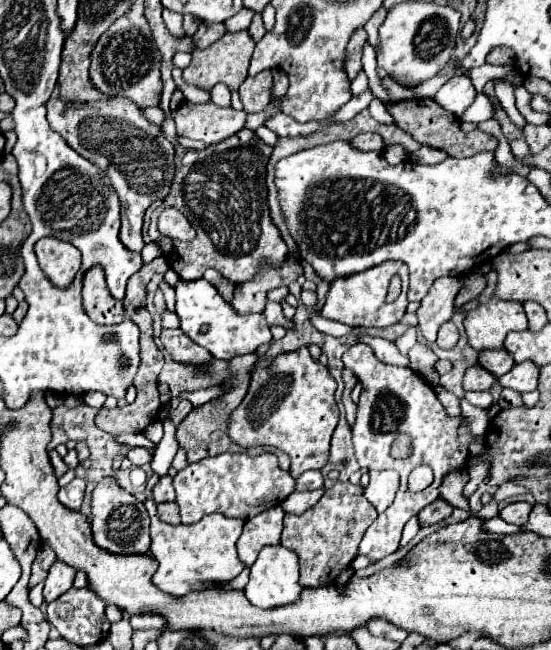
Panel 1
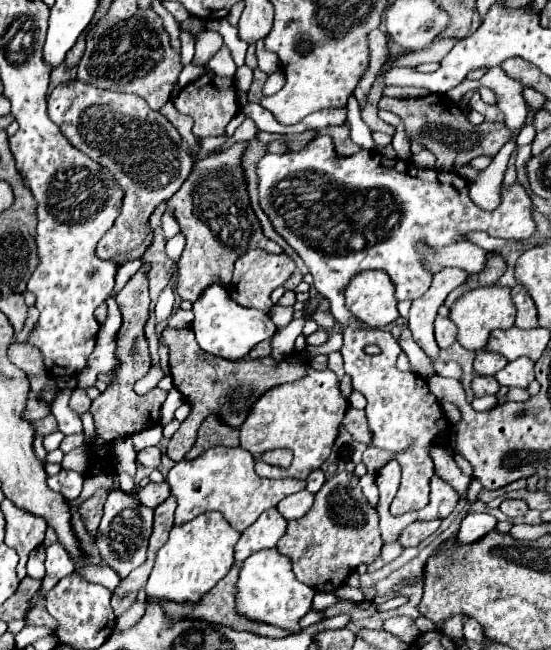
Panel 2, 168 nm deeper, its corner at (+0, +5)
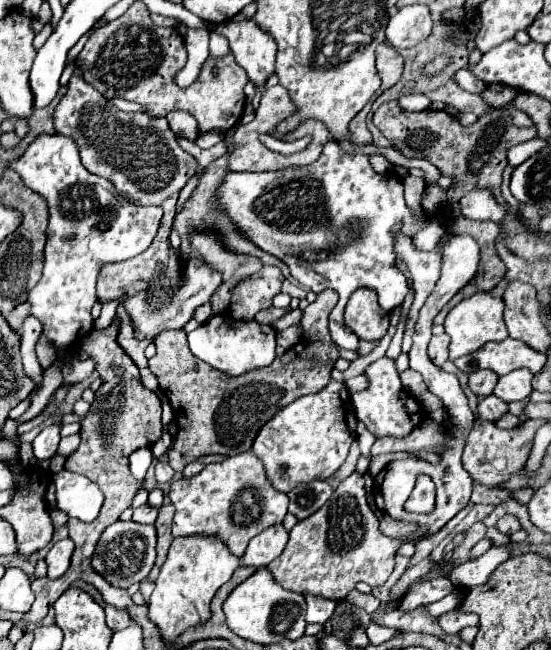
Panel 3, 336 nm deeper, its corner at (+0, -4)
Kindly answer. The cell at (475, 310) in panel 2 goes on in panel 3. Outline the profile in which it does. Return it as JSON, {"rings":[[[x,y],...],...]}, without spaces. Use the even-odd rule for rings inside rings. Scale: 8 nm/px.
{"rings":[[[488,291],[488,293],[476,293],[468,299],[462,299],[444,321],[444,329],[450,335],[450,359],[458,359],[464,355],[470,355],[478,351],[488,341],[502,341],[508,337],[506,325],[504,325],[504,303],[502,303],[502,291]]]}

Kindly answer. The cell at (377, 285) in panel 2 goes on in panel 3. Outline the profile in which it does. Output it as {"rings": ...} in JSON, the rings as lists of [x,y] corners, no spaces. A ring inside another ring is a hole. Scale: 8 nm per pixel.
{"rings":[[[362,287],[352,293],[346,305],[346,325],[366,341],[378,341],[386,335],[390,327],[390,313],[378,303],[378,293],[374,289]]]}

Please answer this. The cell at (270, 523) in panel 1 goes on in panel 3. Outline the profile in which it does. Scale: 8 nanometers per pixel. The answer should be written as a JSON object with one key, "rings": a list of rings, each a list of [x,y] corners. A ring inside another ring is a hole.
{"rings":[[[272,525],[264,529],[248,543],[240,565],[254,567],[254,569],[266,567],[272,559],[276,559],[284,551],[286,541],[288,541],[288,531],[282,525]]]}

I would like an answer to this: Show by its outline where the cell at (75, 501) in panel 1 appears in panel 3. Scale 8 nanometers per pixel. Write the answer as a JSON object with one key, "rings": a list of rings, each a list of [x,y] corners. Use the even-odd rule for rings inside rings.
{"rings":[[[62,469],[54,477],[54,487],[58,509],[66,511],[70,517],[90,523],[100,513],[104,497],[90,479]]]}

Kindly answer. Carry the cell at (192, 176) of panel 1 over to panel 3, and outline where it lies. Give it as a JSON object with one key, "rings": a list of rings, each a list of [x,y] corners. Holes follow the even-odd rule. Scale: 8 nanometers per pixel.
{"rings":[[[190,229],[188,241],[190,241],[192,251],[200,255],[202,263],[222,273],[222,285],[218,287],[218,291],[214,291],[210,305],[214,313],[226,313],[234,285],[240,279],[260,271],[262,261],[252,255],[240,255],[236,251],[230,251],[224,245],[218,229]]]}

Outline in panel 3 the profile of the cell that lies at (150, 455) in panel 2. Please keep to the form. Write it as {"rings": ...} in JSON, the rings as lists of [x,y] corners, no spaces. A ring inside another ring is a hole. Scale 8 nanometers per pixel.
{"rings":[[[158,461],[156,467],[154,467],[154,475],[156,475],[158,483],[168,483],[174,475],[174,469],[166,461]]]}

